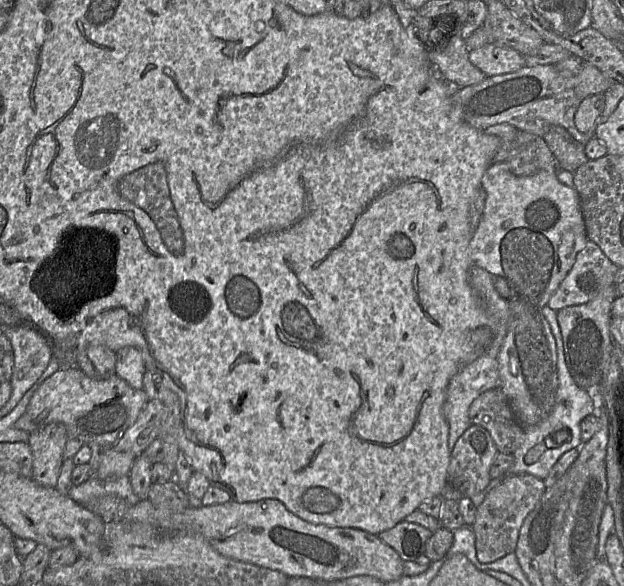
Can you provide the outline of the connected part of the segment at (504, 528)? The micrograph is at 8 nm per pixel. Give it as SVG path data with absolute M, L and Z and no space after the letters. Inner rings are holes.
M505 474L498 485L484 492L471 526L475 534L476 555L480 562L491 563L514 552L522 523L545 489L544 481L533 475Z

